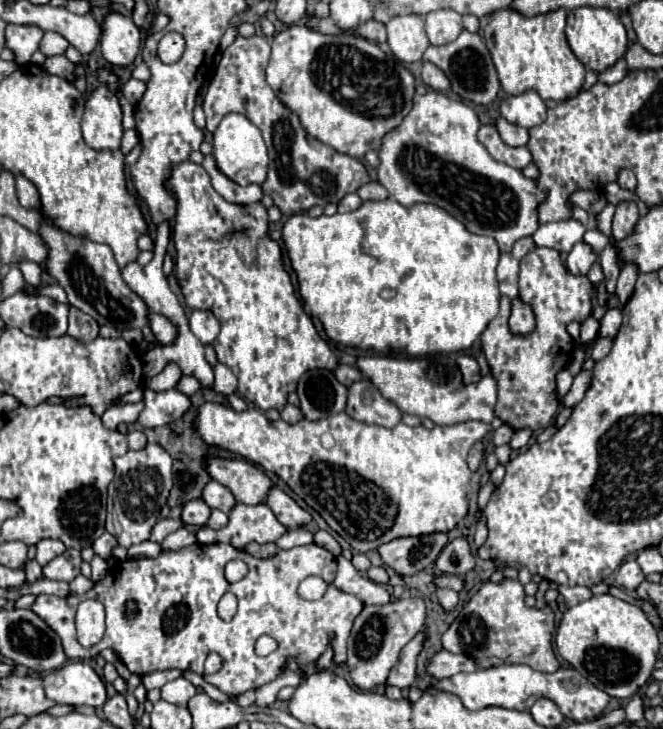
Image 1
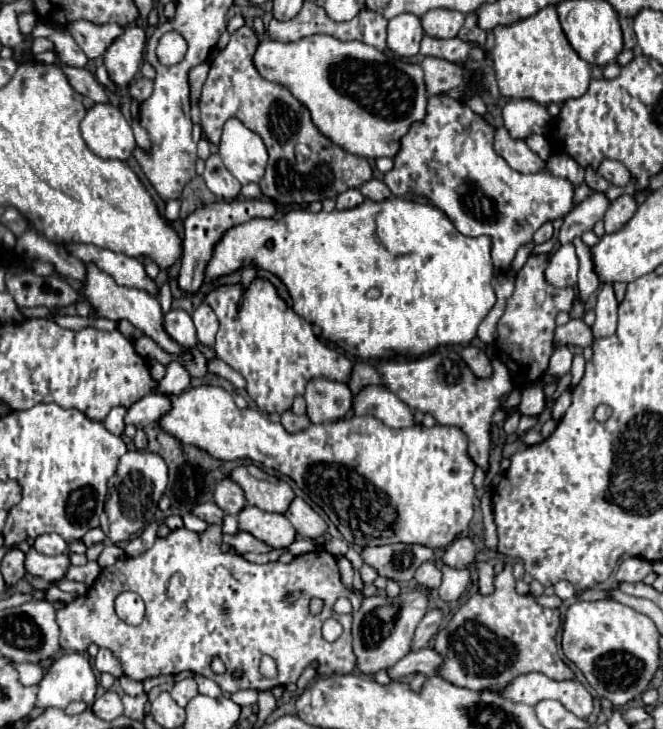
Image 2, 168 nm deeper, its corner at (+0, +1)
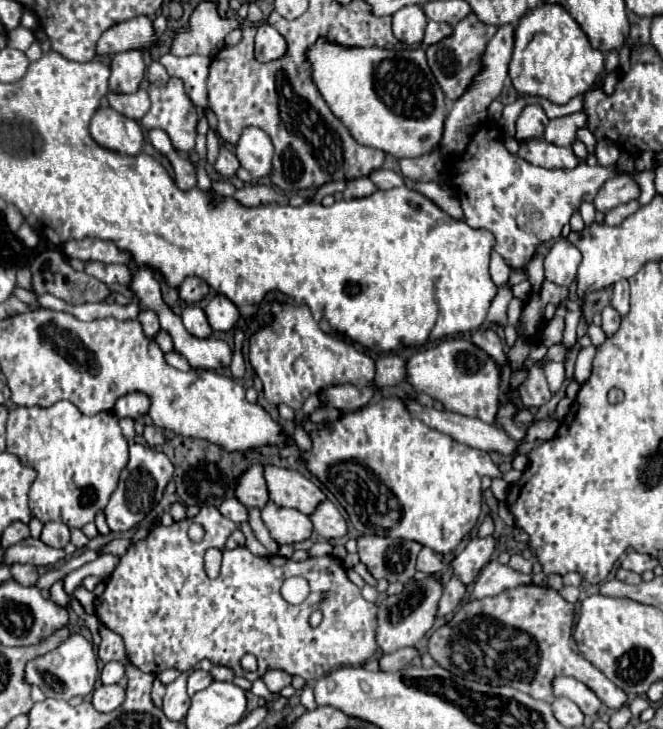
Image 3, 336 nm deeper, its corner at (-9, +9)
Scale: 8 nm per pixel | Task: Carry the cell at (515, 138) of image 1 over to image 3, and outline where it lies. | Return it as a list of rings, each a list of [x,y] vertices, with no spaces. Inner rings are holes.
[[[583,111],[551,119],[545,127],[545,141],[557,147],[569,147],[575,141],[577,131],[583,127],[587,127],[587,115]]]

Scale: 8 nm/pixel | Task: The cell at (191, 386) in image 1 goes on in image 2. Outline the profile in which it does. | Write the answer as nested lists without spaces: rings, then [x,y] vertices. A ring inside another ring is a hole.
[[[174,359],[168,367],[166,367],[166,375],[162,381],[158,381],[156,391],[164,393],[164,395],[180,395],[190,387],[190,373]]]

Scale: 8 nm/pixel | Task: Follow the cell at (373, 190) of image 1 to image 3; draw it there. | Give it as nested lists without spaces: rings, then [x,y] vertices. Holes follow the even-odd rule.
[[[375,169],[375,171],[369,175],[369,179],[375,183],[377,189],[393,189],[393,187],[405,185],[401,175],[397,175],[395,171],[387,171],[387,169]]]

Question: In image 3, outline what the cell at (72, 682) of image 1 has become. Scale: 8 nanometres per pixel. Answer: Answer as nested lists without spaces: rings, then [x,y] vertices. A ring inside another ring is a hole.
[[[71,633],[57,649],[47,655],[35,657],[25,665],[25,683],[37,683],[39,689],[45,689],[47,697],[65,699],[85,697],[93,691],[99,677],[98,657],[93,645],[79,633]]]

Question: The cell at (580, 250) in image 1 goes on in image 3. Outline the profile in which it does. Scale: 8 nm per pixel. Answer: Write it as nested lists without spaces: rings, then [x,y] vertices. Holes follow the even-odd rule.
[[[559,239],[545,257],[545,279],[569,287],[575,281],[579,261],[581,261],[579,249],[575,249],[569,241]]]

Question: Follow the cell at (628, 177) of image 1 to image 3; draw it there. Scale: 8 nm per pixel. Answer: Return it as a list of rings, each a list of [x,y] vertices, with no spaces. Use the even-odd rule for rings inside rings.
[[[601,139],[595,143],[595,157],[599,165],[613,165],[619,159],[619,147],[611,139]]]

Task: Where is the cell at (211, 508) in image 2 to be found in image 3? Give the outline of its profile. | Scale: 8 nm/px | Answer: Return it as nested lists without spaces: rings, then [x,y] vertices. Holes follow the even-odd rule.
[[[227,499],[227,501],[223,501],[223,505],[219,507],[219,511],[227,519],[235,521],[237,525],[241,525],[241,523],[245,523],[249,519],[249,509],[239,499]]]

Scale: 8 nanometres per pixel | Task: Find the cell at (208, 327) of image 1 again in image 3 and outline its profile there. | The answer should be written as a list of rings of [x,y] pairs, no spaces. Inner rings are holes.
[[[215,295],[207,303],[205,315],[215,331],[231,331],[239,323],[239,309],[223,295]]]

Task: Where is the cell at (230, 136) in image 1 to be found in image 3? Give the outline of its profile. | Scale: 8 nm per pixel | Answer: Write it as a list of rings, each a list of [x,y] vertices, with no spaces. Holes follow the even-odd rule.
[[[247,127],[235,147],[241,167],[245,167],[253,179],[261,179],[271,173],[273,145],[267,133],[255,127]]]

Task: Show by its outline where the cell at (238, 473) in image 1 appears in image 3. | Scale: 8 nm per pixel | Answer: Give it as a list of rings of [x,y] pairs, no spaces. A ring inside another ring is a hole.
[[[265,465],[265,479],[271,501],[279,507],[291,507],[305,515],[313,515],[315,509],[327,499],[325,493],[299,471]]]

